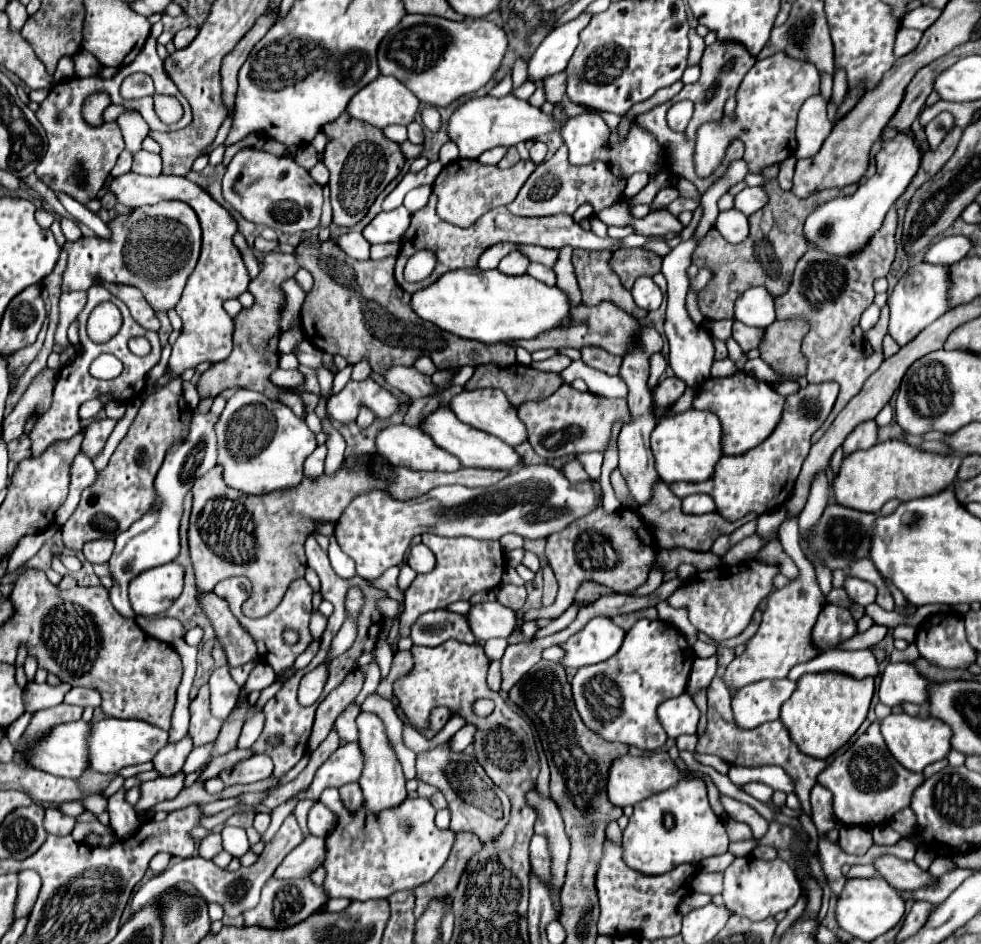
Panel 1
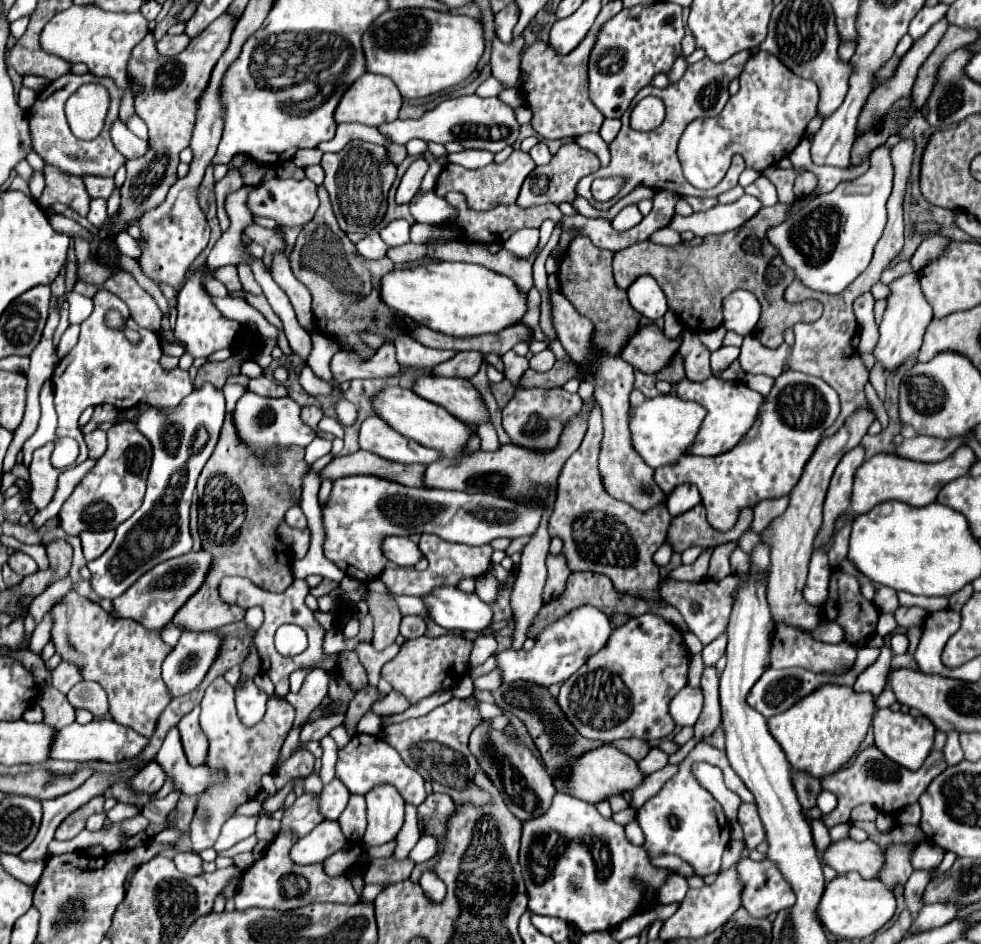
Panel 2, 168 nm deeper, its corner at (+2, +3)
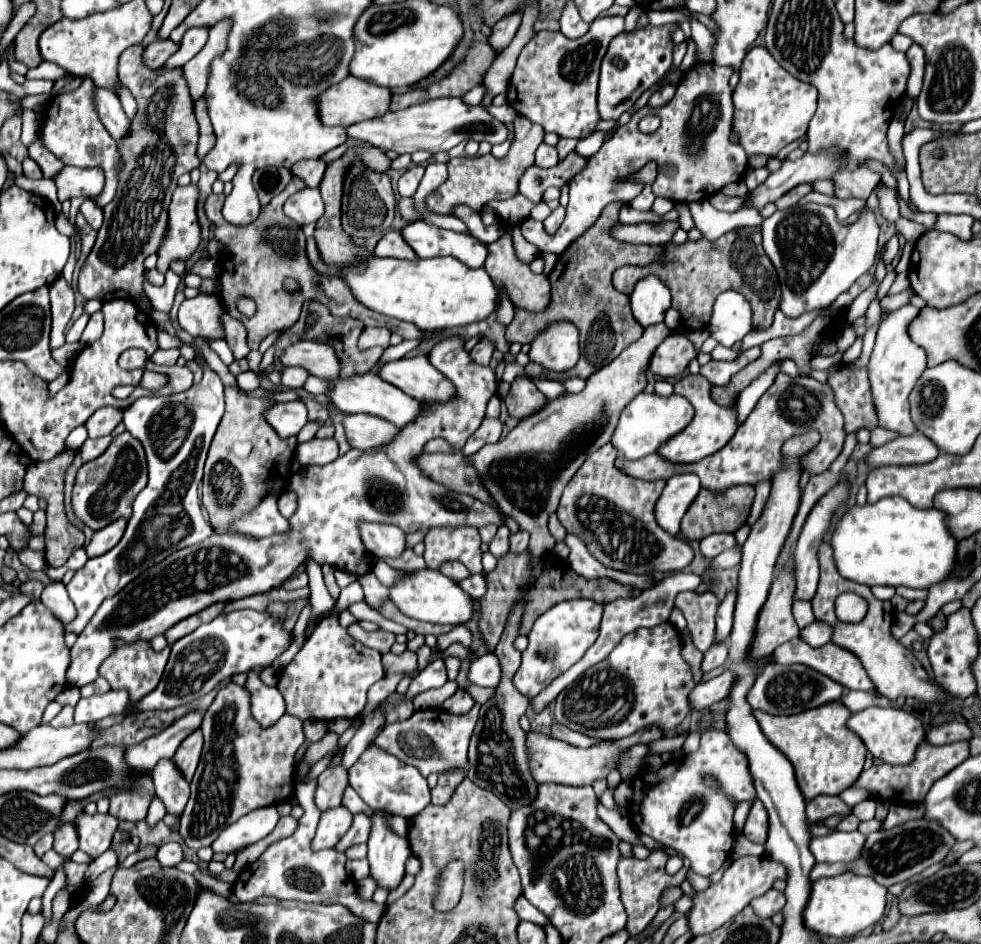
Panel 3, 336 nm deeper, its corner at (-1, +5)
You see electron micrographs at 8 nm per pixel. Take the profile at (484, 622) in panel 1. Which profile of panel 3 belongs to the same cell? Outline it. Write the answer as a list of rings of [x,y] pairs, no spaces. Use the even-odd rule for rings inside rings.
[[[422,568],[422,570],[406,570],[404,576],[400,576],[400,580],[396,580],[396,584],[390,586],[390,596],[388,596],[394,606],[416,620],[424,620],[430,624],[450,624],[450,626],[458,626],[464,624],[472,618],[474,612],[474,602],[472,598],[458,588],[458,584],[454,584],[450,578],[446,578],[444,574],[440,574],[438,570],[430,570],[430,568]]]

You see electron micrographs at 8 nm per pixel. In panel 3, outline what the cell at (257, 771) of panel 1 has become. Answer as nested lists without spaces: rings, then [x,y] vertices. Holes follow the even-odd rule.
[[[160,760],[152,772],[152,778],[156,796],[164,802],[166,812],[172,816],[180,816],[190,792],[190,784],[184,780],[180,770],[172,764],[172,760]]]

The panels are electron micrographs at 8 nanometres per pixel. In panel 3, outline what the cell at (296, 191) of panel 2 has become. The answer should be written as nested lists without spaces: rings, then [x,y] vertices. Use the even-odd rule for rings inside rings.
[[[304,188],[300,192],[296,192],[294,196],[290,196],[284,204],[284,214],[288,218],[292,218],[294,222],[298,222],[300,226],[310,224],[310,222],[318,222],[320,216],[324,214],[324,202],[320,196],[320,190],[314,188]]]

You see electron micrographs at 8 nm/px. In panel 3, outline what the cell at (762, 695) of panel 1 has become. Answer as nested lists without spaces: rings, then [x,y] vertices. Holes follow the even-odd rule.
[[[772,662],[758,674],[746,700],[754,710],[762,710],[762,712],[776,714],[776,716],[790,716],[790,714],[800,714],[804,710],[818,708],[828,702],[836,702],[836,700],[840,700],[842,692],[844,692],[842,684],[830,680],[828,676],[824,676],[808,666],[802,666],[802,664],[782,666],[782,664]]]

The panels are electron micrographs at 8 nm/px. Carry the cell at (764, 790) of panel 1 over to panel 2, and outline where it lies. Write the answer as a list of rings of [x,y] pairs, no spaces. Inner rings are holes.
[[[703,740],[679,764],[679,772],[671,780],[667,780],[665,786],[637,810],[637,822],[645,834],[643,848],[645,848],[647,856],[653,858],[653,856],[675,854],[681,860],[689,862],[699,876],[719,872],[721,854],[723,854],[725,846],[729,844],[727,818],[721,814],[721,804],[713,796],[709,796],[709,792],[697,782],[697,778],[691,772],[691,764],[703,762],[703,760],[723,768],[725,784],[729,784],[729,790],[739,794],[743,802],[753,802],[751,790],[747,786],[743,786],[741,778],[733,772],[733,768],[727,762],[725,752]]]

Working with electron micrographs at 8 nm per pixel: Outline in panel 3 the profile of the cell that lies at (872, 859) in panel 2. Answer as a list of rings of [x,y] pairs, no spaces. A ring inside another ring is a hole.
[[[832,832],[810,840],[810,850],[816,862],[850,862],[864,846],[860,832]]]

